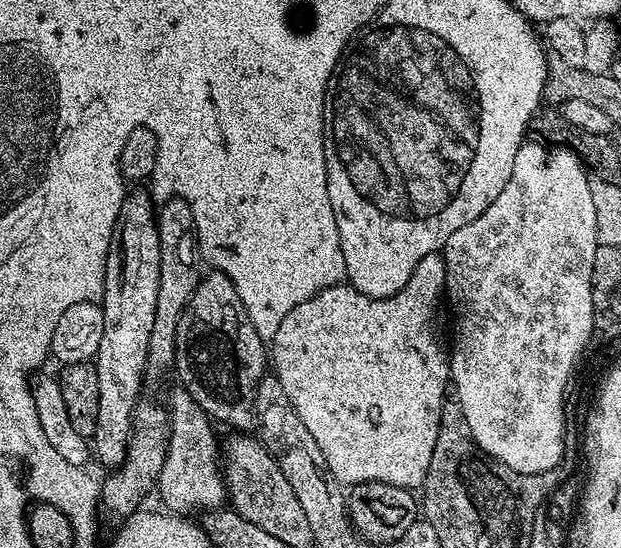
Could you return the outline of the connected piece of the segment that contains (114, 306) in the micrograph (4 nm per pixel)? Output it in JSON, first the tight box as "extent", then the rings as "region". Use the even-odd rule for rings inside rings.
{"extent":[91,189,159,468],"region":[[[130,189],[119,208],[111,244],[105,265],[105,288],[101,291],[99,305],[103,312],[103,337],[99,340],[99,352],[95,359],[99,376],[99,420],[95,420],[95,432],[91,450],[105,468],[116,468],[127,456],[129,438],[133,435],[133,415],[142,397],[141,381],[146,381],[147,344],[151,344],[151,328],[155,328],[155,300],[159,300],[159,232],[157,210],[150,191]]]}

